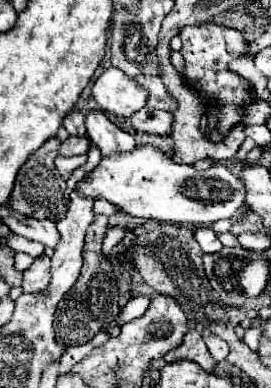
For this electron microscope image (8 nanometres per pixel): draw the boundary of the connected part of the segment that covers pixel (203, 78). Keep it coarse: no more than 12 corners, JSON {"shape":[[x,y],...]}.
{"shape":[[220,25],[180,31],[186,81],[228,133],[252,103],[228,63],[246,51],[242,31]]}

